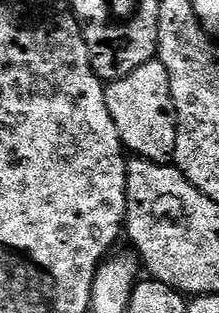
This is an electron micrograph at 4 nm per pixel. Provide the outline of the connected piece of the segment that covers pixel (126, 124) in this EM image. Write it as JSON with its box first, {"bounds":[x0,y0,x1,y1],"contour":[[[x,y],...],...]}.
{"bounds":[103,60,179,166],"contour":[[[158,60],[141,64],[141,68],[133,68],[129,76],[106,83],[103,95],[109,108],[109,116],[113,116],[113,124],[117,124],[117,136],[123,142],[124,151],[130,152],[136,158],[144,158],[162,166],[168,165],[174,159],[175,145],[179,142],[177,112],[165,64]]]}

